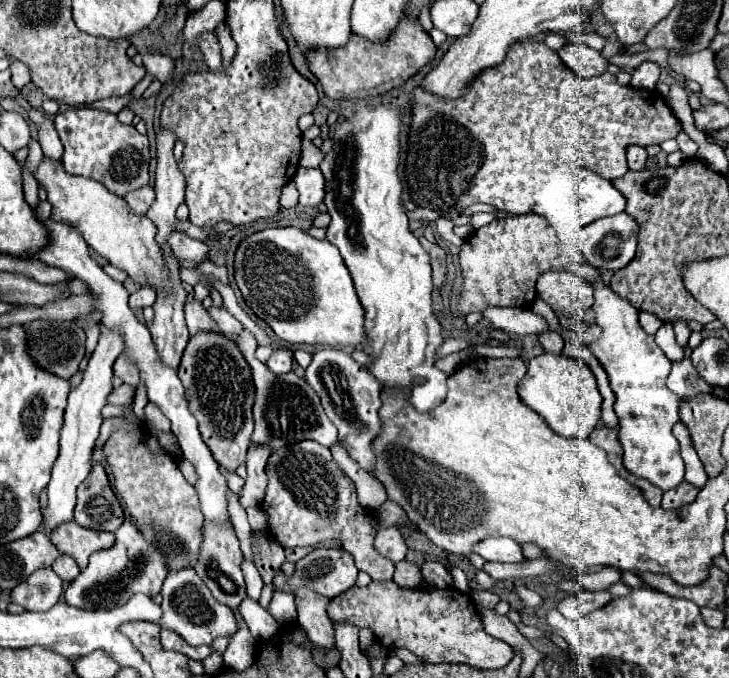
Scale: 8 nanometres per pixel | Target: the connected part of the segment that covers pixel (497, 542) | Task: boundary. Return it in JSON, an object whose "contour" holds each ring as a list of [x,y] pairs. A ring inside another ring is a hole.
{"contour":[[[490,538],[482,542],[482,558],[490,562],[524,562],[522,546],[512,538]]]}

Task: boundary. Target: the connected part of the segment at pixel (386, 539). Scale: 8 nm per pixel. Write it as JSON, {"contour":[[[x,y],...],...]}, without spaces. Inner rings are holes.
{"contour":[[[384,528],[384,530],[378,530],[376,536],[374,536],[374,548],[378,554],[390,558],[392,562],[400,562],[404,560],[408,548],[406,548],[406,542],[404,542],[404,536],[398,528]]]}

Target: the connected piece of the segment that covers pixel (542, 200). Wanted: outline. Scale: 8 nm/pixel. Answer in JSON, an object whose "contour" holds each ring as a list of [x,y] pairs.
{"contour":[[[520,40],[510,46],[506,58],[498,66],[480,72],[470,82],[466,94],[456,98],[456,102],[442,100],[444,98],[422,86],[412,90],[412,122],[404,160],[404,174],[412,192],[412,202],[420,208],[432,208],[448,220],[460,216],[462,210],[474,202],[492,204],[496,210],[508,214],[538,212],[554,228],[564,252],[569,252],[568,266],[587,264],[580,254],[584,226],[574,224],[564,212],[564,196],[570,192],[572,172],[578,168],[590,168],[606,180],[616,180],[628,172],[626,148],[630,144],[642,148],[662,144],[664,140],[676,138],[682,130],[680,120],[670,106],[666,106],[658,90],[620,86],[610,72],[602,72],[594,78],[574,76],[574,72],[558,60],[554,50],[532,40]]]}

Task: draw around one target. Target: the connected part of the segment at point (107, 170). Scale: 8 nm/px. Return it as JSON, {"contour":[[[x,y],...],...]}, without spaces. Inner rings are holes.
{"contour":[[[78,106],[60,112],[54,118],[54,124],[64,144],[66,172],[92,178],[104,184],[116,196],[126,196],[128,192],[148,184],[148,138],[140,134],[132,124],[128,126],[118,122],[116,114],[108,110],[96,110],[88,106]]]}

